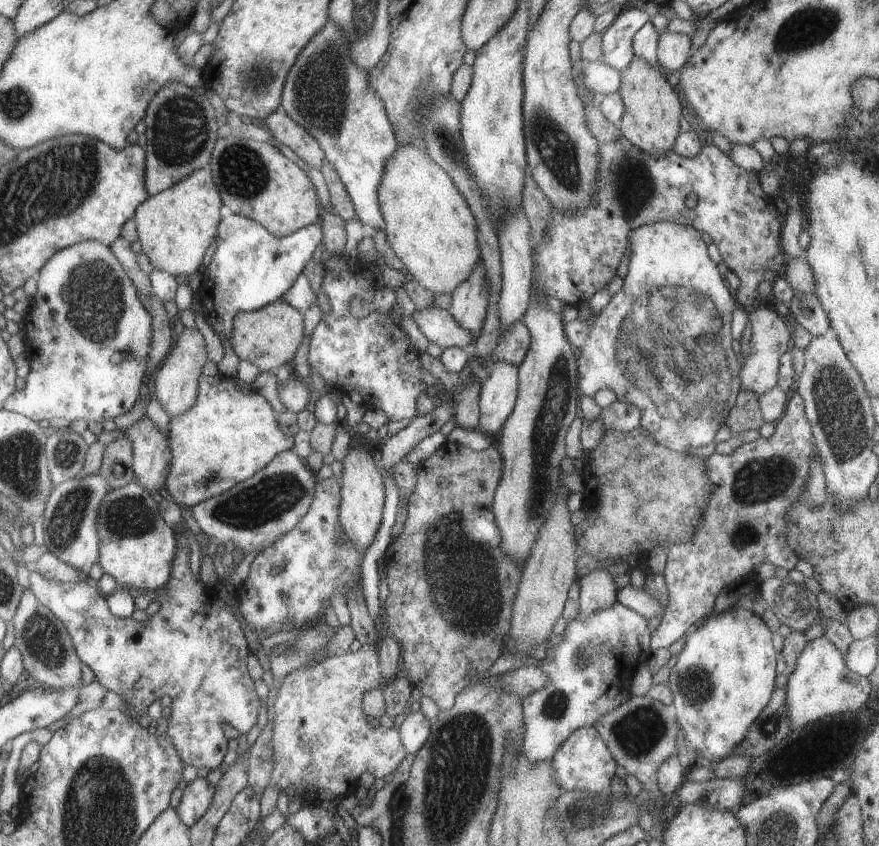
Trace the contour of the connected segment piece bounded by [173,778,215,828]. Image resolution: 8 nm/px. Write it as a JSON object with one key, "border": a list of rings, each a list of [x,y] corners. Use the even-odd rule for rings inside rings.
{"border":[[[195,778],[182,790],[182,795],[177,807],[173,808],[179,820],[189,828],[207,810],[211,804],[215,786],[207,784],[204,778]]]}

